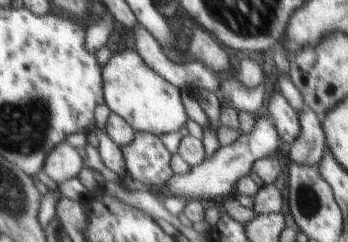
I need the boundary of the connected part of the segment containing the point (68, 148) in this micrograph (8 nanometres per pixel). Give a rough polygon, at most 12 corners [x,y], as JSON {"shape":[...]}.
{"shape":[[65,140],[44,169],[57,183],[81,175],[86,159]]}

